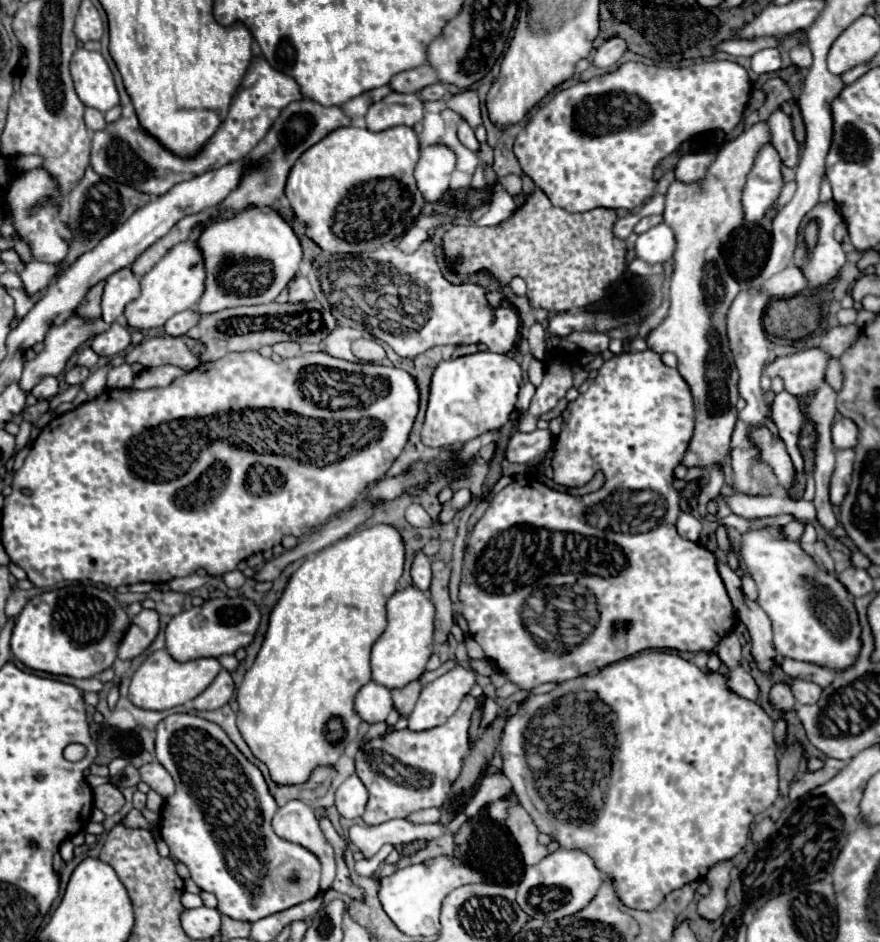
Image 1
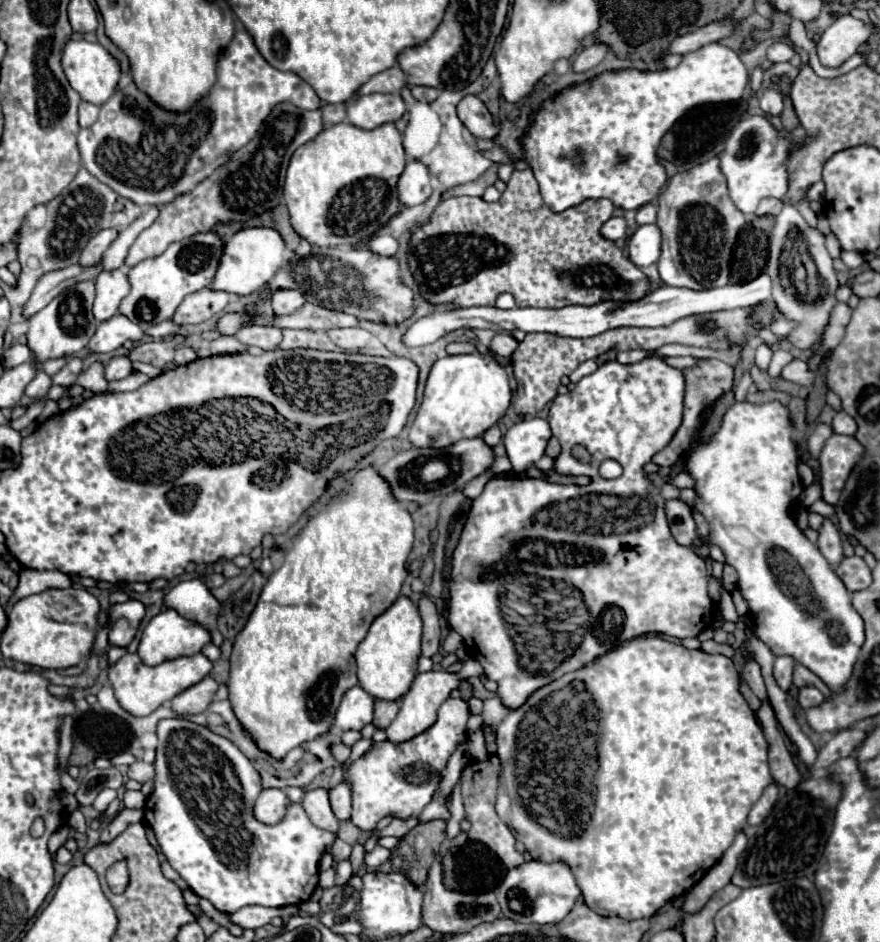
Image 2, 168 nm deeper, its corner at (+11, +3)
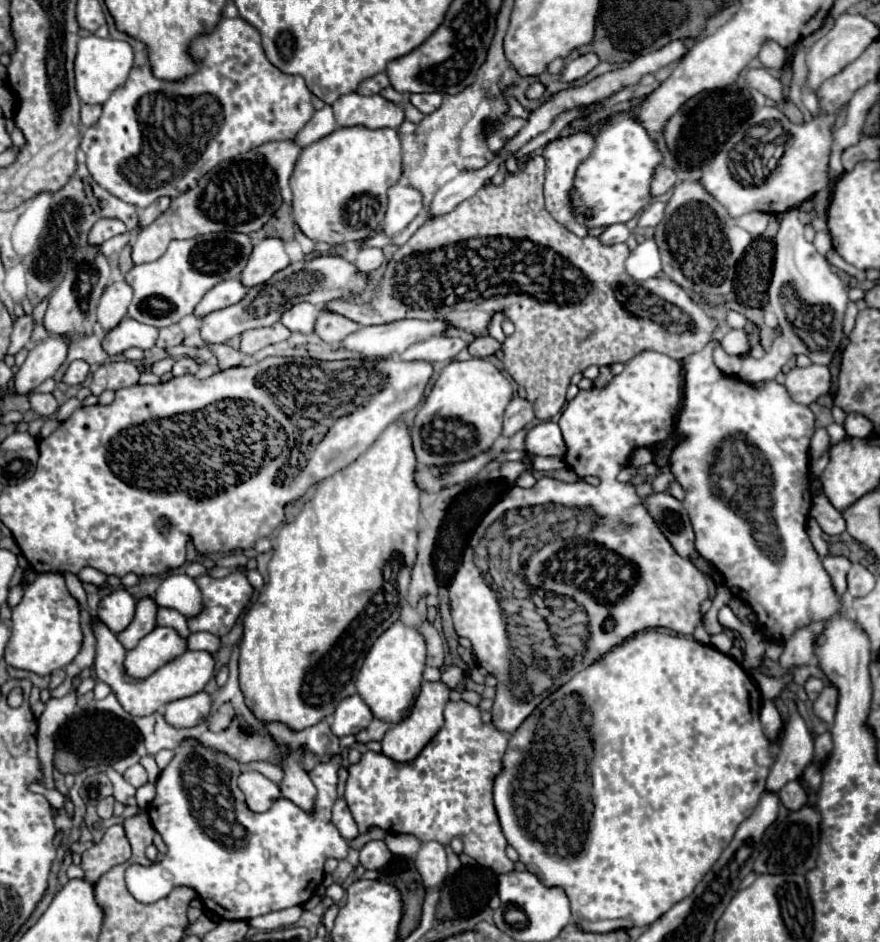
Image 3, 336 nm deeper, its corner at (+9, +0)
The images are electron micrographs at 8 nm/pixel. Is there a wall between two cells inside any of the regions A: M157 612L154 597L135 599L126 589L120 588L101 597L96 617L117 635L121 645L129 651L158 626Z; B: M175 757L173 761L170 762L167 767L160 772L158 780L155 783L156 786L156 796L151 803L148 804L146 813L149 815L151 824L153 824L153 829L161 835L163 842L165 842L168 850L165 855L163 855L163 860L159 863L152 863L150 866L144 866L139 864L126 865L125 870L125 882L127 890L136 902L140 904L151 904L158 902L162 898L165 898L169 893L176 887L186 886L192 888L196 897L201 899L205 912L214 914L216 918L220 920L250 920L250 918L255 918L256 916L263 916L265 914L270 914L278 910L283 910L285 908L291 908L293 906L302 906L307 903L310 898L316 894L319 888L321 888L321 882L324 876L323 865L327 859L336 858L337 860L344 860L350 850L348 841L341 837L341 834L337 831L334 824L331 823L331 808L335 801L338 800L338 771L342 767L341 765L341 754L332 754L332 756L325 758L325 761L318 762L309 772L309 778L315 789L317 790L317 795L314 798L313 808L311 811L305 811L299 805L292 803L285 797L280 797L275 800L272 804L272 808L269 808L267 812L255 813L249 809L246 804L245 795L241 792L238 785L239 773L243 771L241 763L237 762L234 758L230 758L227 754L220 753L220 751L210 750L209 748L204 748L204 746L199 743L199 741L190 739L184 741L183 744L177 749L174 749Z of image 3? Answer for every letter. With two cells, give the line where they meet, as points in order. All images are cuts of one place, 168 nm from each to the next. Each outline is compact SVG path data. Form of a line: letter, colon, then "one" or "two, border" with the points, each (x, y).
A: two, border (136, 599), (132, 619), (116, 634)
B: one

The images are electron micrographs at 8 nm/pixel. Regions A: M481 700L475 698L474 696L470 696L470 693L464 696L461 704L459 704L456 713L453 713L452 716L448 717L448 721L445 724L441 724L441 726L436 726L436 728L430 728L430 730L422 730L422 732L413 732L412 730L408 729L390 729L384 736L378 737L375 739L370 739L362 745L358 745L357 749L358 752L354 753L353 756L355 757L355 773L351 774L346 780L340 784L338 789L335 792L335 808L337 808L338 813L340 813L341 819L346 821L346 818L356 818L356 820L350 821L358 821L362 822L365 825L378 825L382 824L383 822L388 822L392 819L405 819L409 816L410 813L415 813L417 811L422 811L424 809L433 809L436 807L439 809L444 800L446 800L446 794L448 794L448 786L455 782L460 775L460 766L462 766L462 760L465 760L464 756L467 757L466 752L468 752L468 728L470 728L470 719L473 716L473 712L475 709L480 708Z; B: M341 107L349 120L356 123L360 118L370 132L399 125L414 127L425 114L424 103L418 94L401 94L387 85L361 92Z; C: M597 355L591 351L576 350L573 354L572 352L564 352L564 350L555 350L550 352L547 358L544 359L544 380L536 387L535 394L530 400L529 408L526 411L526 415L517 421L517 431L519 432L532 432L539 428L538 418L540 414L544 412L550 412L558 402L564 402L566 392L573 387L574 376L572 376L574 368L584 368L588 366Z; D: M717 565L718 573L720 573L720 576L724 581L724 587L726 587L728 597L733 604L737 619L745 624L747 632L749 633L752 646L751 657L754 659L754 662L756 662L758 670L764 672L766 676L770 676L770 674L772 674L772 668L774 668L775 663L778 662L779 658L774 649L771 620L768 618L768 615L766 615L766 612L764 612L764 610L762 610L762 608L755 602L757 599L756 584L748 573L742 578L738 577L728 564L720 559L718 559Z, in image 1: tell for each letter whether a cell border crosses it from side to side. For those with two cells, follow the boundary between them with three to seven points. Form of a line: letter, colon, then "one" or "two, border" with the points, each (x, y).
A: two, border (355, 773), (362, 781), (368, 795), (363, 813), (359, 817), (360, 819)
B: two, border (393, 91), (374, 101), (368, 107), (363, 120)
C: one
D: two, border (741, 578), (740, 583), (743, 593), (754, 601)

